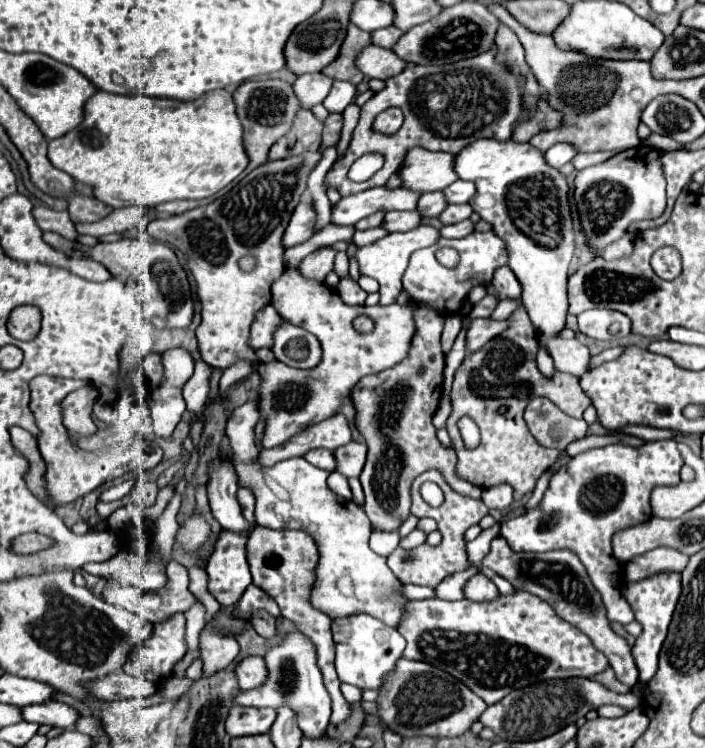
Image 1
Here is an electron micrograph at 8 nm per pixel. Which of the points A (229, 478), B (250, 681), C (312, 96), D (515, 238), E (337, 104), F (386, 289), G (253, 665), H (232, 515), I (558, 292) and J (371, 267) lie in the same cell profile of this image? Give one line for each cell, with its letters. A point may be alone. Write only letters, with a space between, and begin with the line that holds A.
A H
B G
C
D I
E
F J

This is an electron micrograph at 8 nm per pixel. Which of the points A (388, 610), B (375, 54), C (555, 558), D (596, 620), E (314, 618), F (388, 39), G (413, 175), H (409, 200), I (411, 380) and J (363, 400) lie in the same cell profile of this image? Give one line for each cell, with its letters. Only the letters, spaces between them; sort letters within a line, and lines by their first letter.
A
B
C D
E
F
G
H
I J

